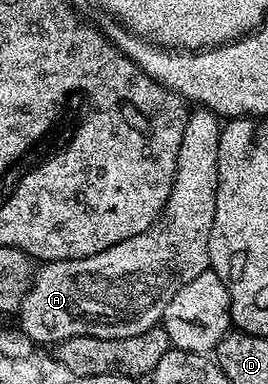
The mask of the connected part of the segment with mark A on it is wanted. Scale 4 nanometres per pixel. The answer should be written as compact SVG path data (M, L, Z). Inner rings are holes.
M199 106L193 107L188 113L188 121L182 130L182 146L178 146L178 166L174 174L174 182L170 194L166 198L166 206L160 212L160 217L156 219L152 225L146 230L142 230L142 234L134 234L134 238L126 238L122 242L118 242L114 246L110 246L106 250L102 250L93 256L86 258L78 258L77 260L50 260L43 265L44 268L35 273L32 278L32 285L26 294L26 298L20 303L20 311L18 313L18 327L20 331L26 333L32 339L33 345L49 344L55 346L66 338L74 338L75 336L93 336L94 338L130 338L134 334L142 334L148 332L151 328L157 327L163 321L164 311L170 302L170 298L174 298L174 294L178 294L178 290L182 290L182 286L186 286L186 282L194 282L194 278L198 278L198 274L209 271L208 263L208 247L210 246L210 230L214 226L214 210L216 209L216 199L218 198L218 142L220 141L220 129L222 127L221 117L211 112L208 108Z

